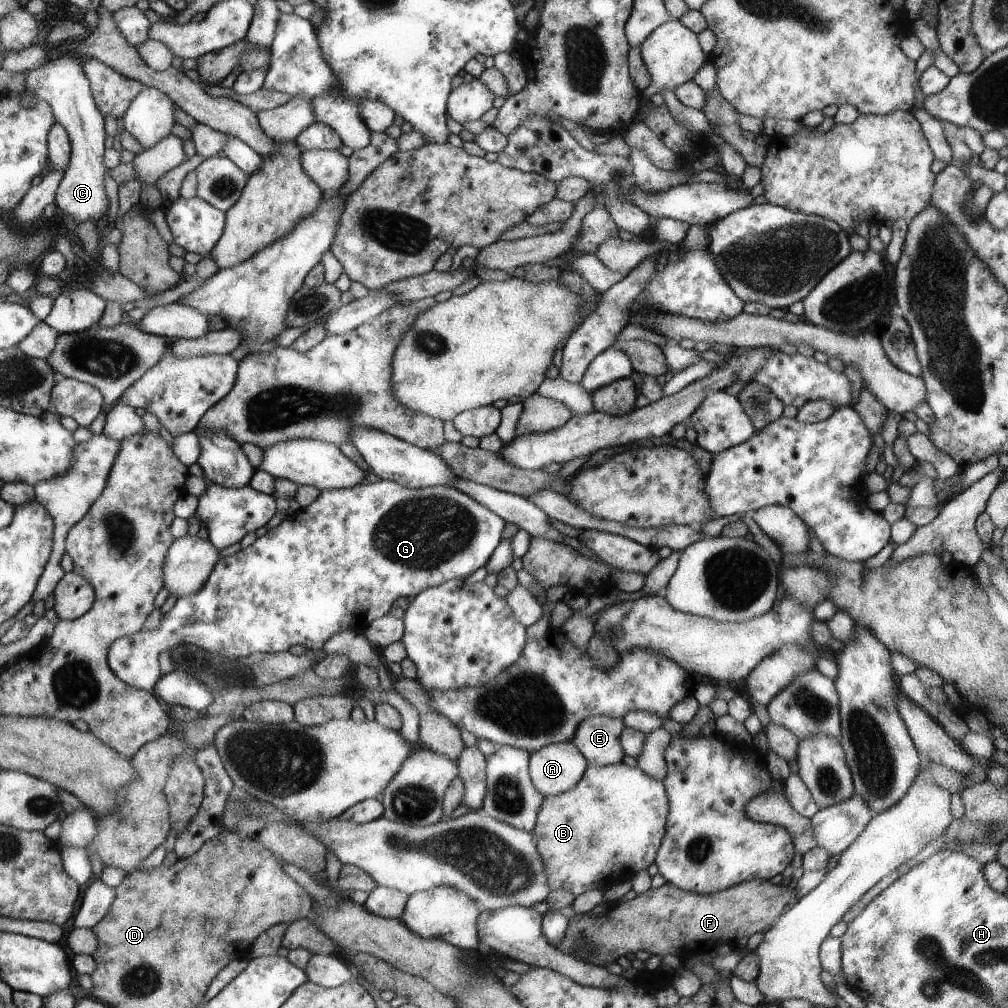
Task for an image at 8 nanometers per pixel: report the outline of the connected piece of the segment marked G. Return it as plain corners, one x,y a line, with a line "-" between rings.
387,479
377,480
370,484
361,483
348,489
325,489
320,491
318,497
310,505
286,514
285,518
277,526
266,530
256,537
255,541
243,550
239,550
232,556
221,558
208,576
204,586
195,595
177,599
170,610
162,614
160,625
155,630
141,630
132,635
120,638
112,644
108,654
108,661
113,672
116,672
121,680
136,689
150,691
153,685
160,679
157,655
163,649
169,649
177,644
197,646
233,659
248,659
248,657
260,657
272,652
285,652
291,646
301,645
309,650
322,648
323,643
342,629
363,630
372,620
389,612
391,603
399,596
415,596
429,587
439,586
451,579
465,578
480,566
485,566
489,554
501,540
502,518
490,509
481,506
465,493
460,493
453,487
433,485
432,487
417,487
412,489
402,484
397,484

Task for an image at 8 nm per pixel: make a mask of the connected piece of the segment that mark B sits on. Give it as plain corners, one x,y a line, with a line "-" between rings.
623,762
588,765
583,778
571,790
544,796
536,814
536,824
531,830
544,862
549,891
563,888
576,897
591,889
603,891
613,883
620,882
623,876
637,870
637,864
646,870
656,858
656,850
660,847
667,826
667,815
668,797
663,781
649,778
639,767
628,767

